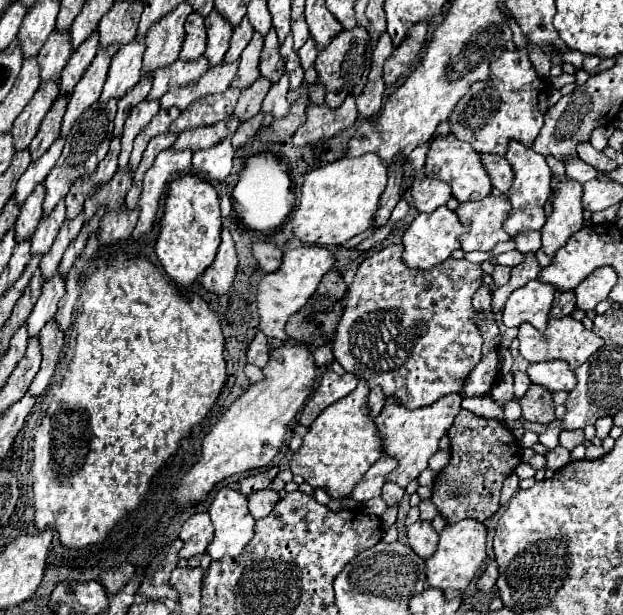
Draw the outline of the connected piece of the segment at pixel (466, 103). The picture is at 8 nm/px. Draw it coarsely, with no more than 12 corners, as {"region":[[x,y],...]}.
{"region":[[526,49],[504,51],[448,117],[478,153],[530,147],[548,85]]}

